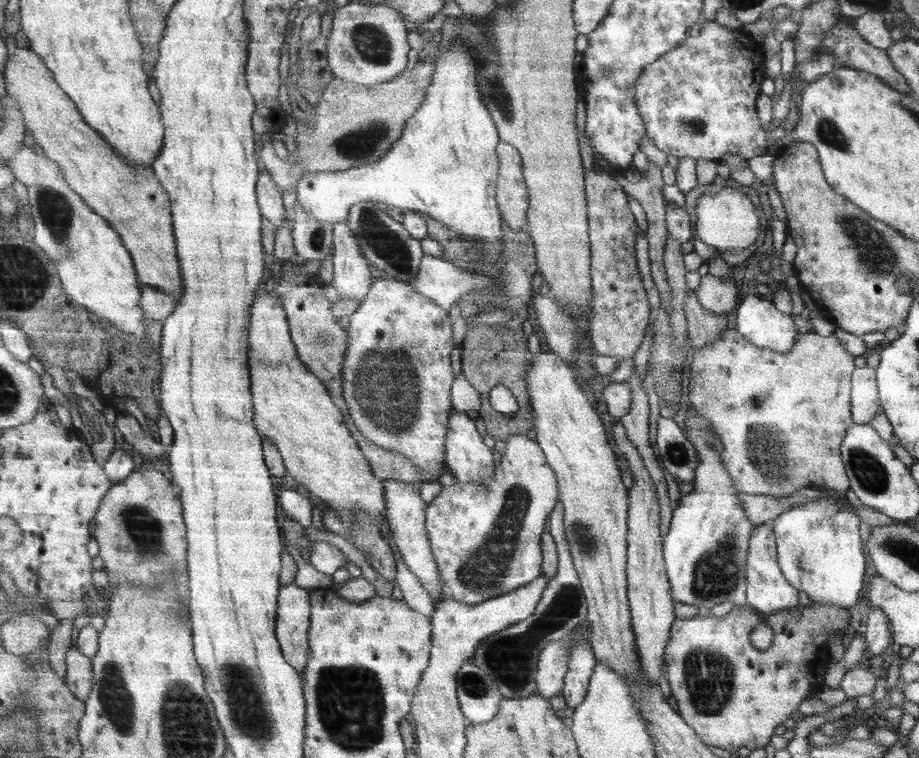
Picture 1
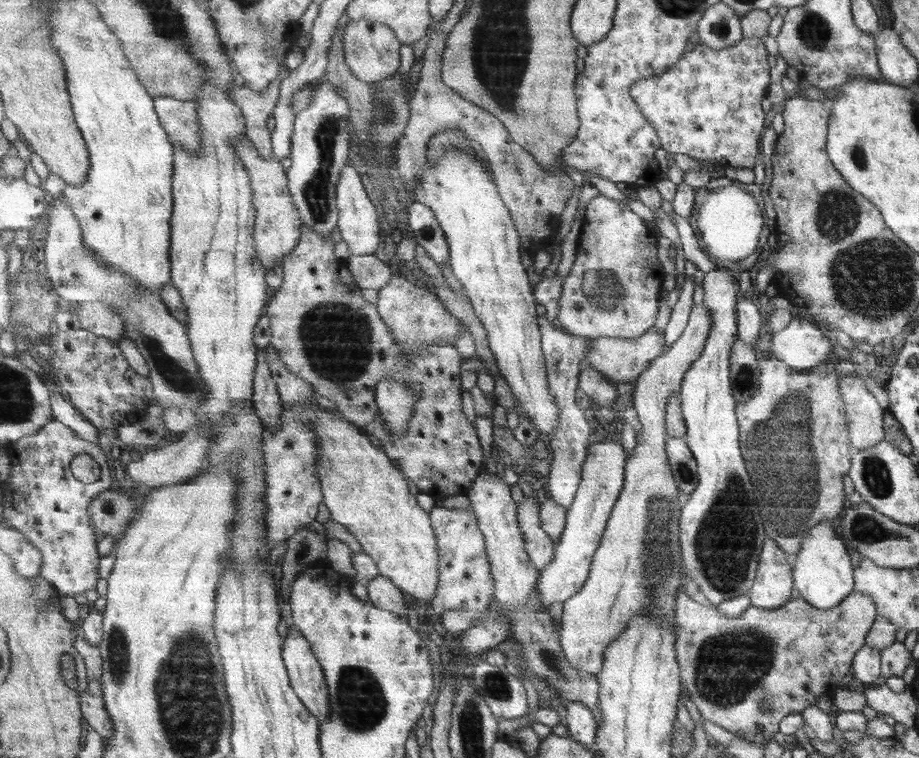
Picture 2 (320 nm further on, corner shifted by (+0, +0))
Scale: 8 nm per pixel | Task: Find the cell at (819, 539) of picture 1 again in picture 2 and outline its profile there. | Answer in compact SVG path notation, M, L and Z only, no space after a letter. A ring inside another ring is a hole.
M829 521L819 522L809 529L807 536L800 540L799 552L795 553L795 561L792 562L790 568L795 590L813 608L823 610L833 608L854 590L853 569L847 547L833 532Z

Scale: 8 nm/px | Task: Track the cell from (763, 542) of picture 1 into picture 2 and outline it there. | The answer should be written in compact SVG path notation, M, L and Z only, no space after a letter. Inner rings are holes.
M770 538L763 540L759 580L754 581L755 588L750 588L747 594L751 606L772 609L781 607L791 598L794 586L786 554Z

